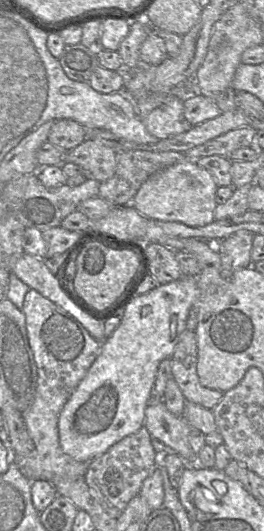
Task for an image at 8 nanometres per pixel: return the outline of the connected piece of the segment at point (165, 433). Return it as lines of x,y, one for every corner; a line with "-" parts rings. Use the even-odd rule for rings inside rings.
153,398
145,409
144,427
154,439
158,439
178,454
185,462
185,469
205,469
188,440
191,427
184,416
171,413
161,399

